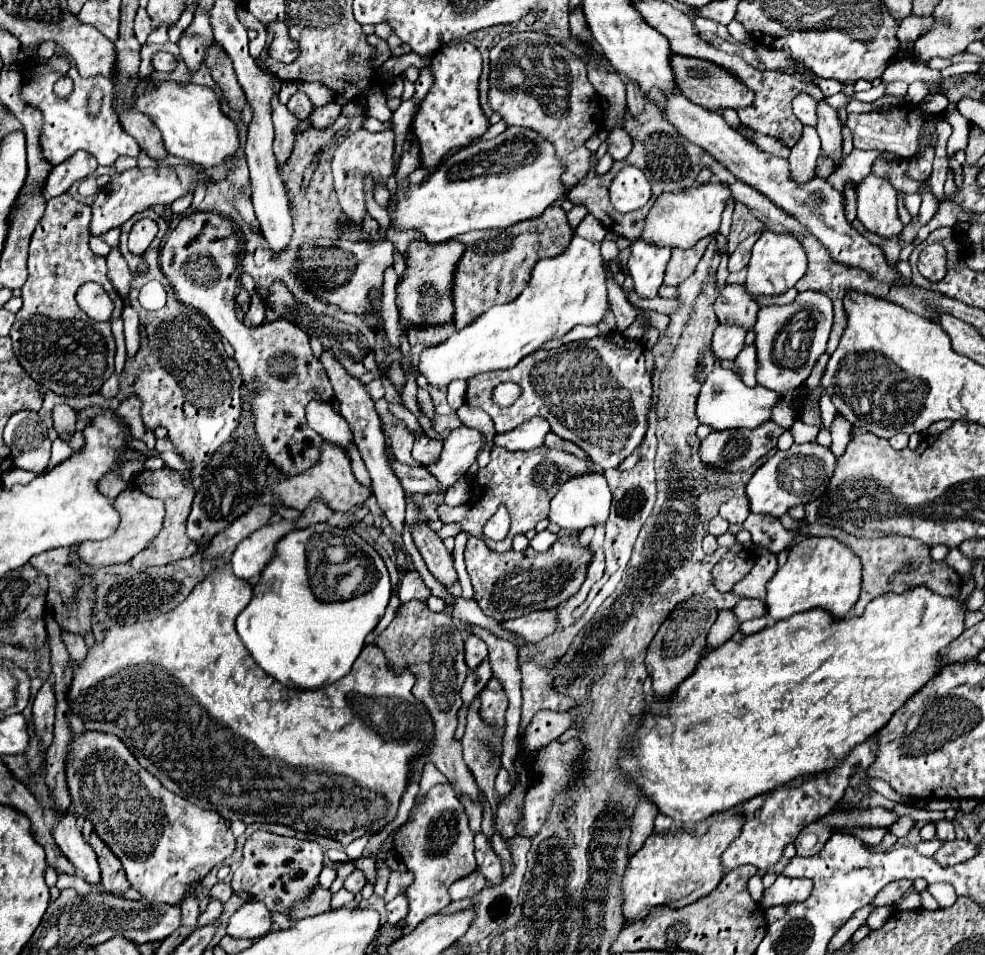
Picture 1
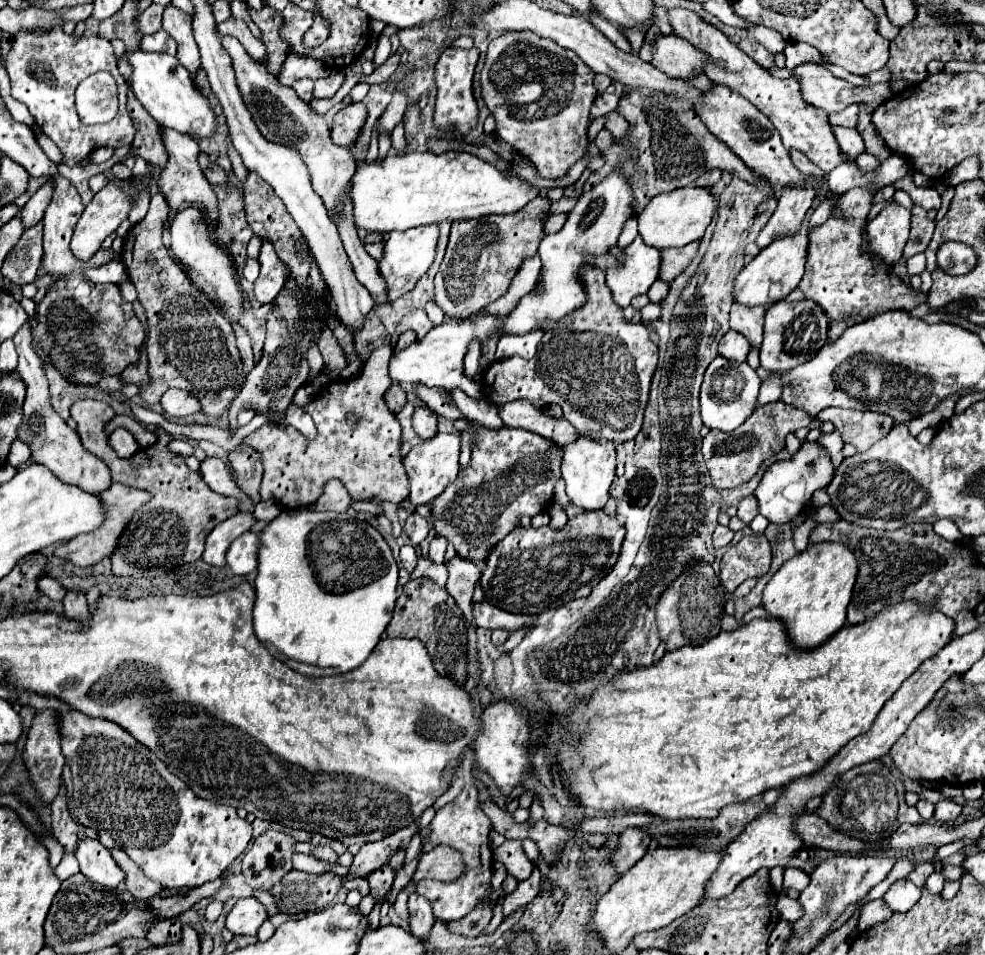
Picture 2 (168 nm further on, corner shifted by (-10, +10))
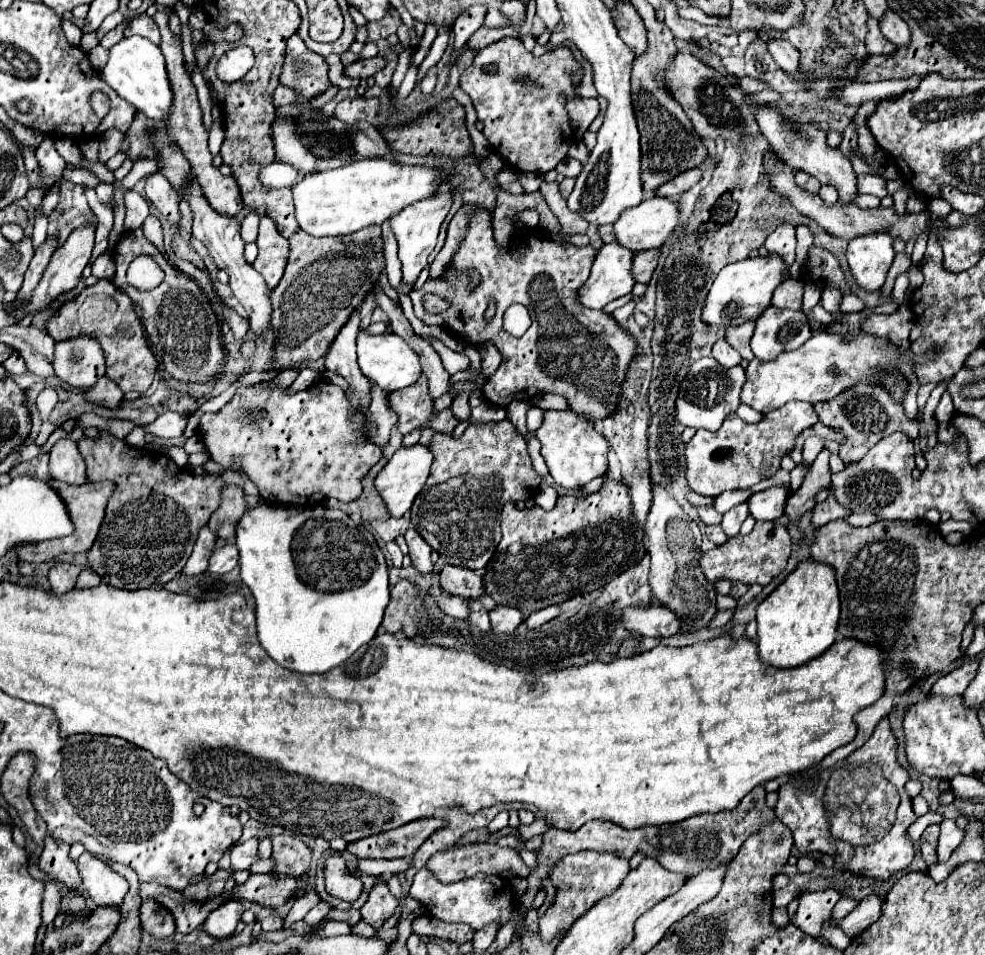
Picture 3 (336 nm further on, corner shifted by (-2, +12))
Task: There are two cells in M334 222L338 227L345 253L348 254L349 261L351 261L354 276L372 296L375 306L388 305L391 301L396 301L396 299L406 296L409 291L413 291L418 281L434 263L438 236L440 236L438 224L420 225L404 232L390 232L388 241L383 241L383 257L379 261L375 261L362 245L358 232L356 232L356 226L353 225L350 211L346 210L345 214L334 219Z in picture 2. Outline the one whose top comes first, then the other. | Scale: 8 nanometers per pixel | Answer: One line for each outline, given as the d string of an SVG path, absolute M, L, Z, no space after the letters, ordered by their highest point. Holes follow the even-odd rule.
M346 210L345 214L334 219L334 222L338 227L345 253L348 254L354 276L358 282L364 285L368 294L372 296L375 306L391 303L388 298L387 283L381 276L377 261L367 253L364 245L362 245L358 232L356 232L356 226L353 225L350 211Z
M438 224L420 225L404 232L390 232L388 241L383 241L384 255L377 263L381 276L387 283L389 300L396 301L396 299L406 296L409 291L413 291L418 281L434 263L438 236L440 236L438 226Z

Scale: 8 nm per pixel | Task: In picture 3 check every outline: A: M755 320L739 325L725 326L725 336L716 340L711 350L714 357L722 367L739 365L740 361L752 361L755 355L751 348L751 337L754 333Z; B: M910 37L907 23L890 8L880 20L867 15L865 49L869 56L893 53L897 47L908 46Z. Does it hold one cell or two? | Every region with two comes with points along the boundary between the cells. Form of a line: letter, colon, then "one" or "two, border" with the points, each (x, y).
A: two, border (725, 336), (725, 340), (743, 358)
B: two, border (879, 20), (880, 32), (897, 46)

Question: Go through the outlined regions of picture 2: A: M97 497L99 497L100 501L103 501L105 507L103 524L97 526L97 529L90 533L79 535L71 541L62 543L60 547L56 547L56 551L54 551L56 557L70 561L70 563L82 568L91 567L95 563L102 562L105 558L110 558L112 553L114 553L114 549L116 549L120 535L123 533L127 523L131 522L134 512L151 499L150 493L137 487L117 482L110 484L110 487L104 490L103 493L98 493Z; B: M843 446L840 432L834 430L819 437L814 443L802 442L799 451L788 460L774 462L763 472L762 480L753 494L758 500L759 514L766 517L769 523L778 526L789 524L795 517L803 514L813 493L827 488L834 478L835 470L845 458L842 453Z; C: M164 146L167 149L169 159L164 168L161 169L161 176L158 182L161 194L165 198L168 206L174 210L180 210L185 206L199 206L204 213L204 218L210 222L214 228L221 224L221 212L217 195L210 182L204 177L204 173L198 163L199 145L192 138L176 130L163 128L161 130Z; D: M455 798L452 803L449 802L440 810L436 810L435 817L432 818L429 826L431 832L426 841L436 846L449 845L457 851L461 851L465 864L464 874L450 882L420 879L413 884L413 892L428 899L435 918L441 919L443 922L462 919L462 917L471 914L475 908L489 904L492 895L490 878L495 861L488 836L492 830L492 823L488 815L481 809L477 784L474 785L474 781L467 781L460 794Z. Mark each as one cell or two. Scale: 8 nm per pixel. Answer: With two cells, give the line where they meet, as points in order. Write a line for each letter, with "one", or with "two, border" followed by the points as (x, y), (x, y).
A: one
B: two, border (814, 442), (827, 454), (834, 470)
C: one
D: one

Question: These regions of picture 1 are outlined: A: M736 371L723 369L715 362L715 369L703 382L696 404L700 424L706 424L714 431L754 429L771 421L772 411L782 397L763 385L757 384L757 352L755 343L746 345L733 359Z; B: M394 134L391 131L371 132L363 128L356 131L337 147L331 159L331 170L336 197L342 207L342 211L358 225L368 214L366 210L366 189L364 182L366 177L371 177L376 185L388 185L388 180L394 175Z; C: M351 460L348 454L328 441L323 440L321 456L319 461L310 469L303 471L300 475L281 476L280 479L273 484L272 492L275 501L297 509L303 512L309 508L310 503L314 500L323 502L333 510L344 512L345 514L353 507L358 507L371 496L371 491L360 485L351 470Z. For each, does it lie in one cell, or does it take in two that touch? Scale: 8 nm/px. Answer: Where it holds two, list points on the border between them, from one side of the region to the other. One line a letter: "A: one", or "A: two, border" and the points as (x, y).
A: two, border (735, 372), (747, 386), (757, 384)
B: one
C: one

